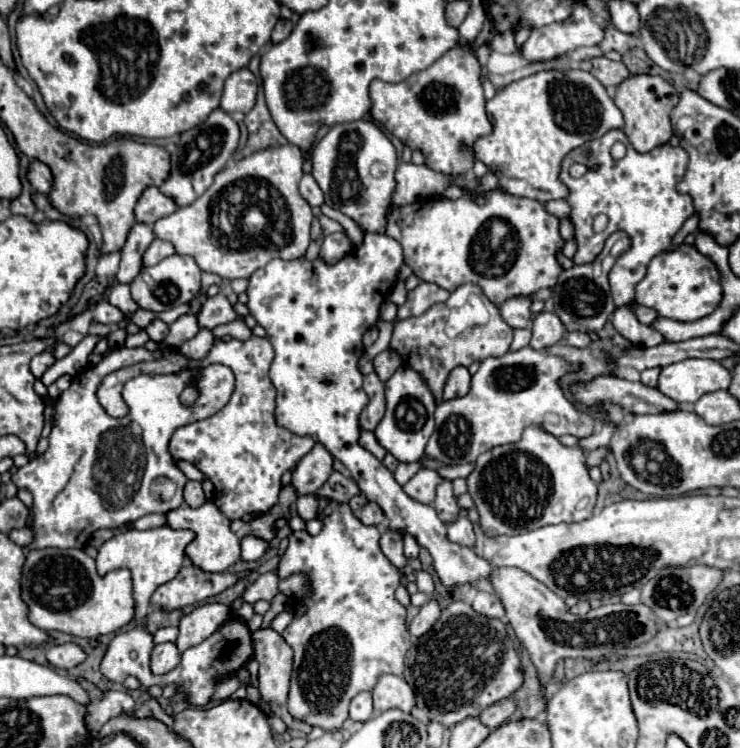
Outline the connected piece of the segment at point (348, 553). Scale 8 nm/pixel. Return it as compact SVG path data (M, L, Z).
M341 503L335 507L335 511L331 515L327 515L323 519L323 529L317 533L317 535L309 535L307 531L295 531L291 533L289 537L289 547L285 551L285 555L281 557L281 563L279 563L279 577L289 577L293 573L309 573L311 577L311 583L313 583L313 593L307 601L301 601L301 599L293 599L291 607L299 607L299 605L307 605L309 611L301 617L295 617L287 629L283 631L283 637L285 641L293 647L295 651L295 667L293 667L293 675L307 675L307 679L293 679L291 681L291 689L289 689L289 701L287 701L287 707L289 707L289 713L295 717L295 719L301 719L313 727L323 727L325 731L331 731L331 729L339 729L343 725L343 721L349 717L349 703L355 695L359 695L361 691L371 691L377 683L377 679L383 675L383 673L393 673L393 675L403 675L403 661L405 661L405 653L407 649L411 647L411 635L409 635L409 629L405 625L407 621L407 613L405 613L405 607L395 599L395 589L399 587L399 581L401 581L401 575L399 575L399 569L391 565L391 561L383 555L381 547L379 547L379 537L381 533L377 531L377 527L371 527L371 525L363 525L355 515L353 511L349 509L349 505Z

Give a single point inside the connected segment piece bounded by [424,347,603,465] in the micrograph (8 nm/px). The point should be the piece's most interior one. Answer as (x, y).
(509, 393)

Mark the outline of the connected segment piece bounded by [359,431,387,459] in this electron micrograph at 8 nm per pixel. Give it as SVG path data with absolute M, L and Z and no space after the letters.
M363 431L363 433L361 433L359 443L361 443L367 451L371 451L377 459L383 459L383 457L385 457L385 453L387 453L387 451L379 445L379 441L377 441L377 437L375 437L375 433L373 433L373 431Z

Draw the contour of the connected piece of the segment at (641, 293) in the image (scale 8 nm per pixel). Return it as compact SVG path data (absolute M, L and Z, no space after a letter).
M681 243L677 249L667 249L651 259L645 279L637 285L635 301L655 309L659 317L691 323L713 313L715 307L721 303L719 279L719 271L709 257L703 257L695 249L695 245Z

